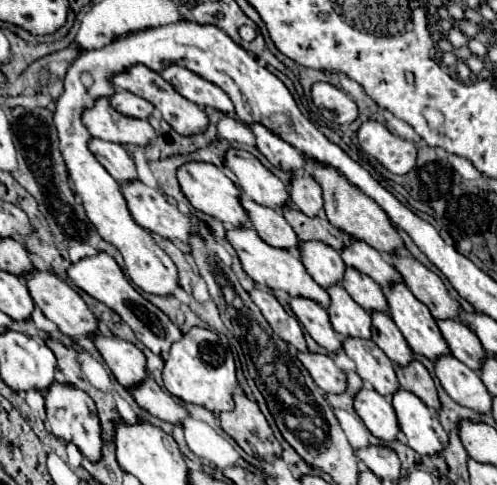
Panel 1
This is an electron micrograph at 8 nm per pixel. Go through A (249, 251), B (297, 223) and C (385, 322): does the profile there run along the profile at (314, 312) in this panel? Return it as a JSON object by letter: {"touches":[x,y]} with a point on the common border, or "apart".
{"A":{"touches":[310,298]},"B":"apart","C":"apart"}

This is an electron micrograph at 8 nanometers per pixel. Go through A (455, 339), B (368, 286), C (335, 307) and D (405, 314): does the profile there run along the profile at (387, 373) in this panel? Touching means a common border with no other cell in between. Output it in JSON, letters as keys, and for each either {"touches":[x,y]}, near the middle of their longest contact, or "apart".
{"A":"apart","B":"apart","C":{"touches":[355,336]},"D":"apart"}

